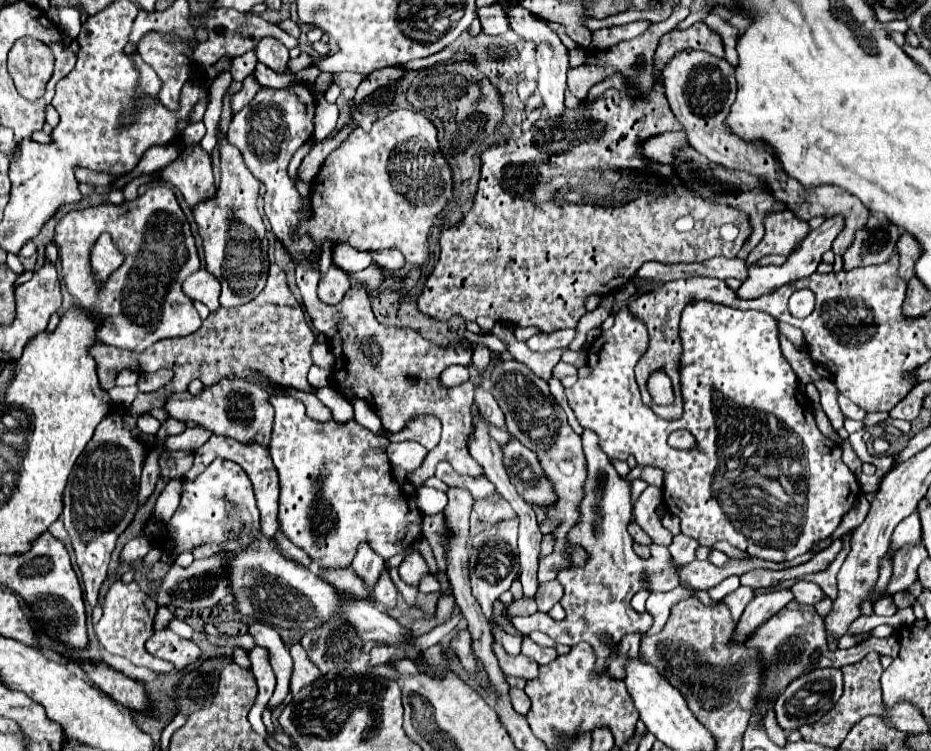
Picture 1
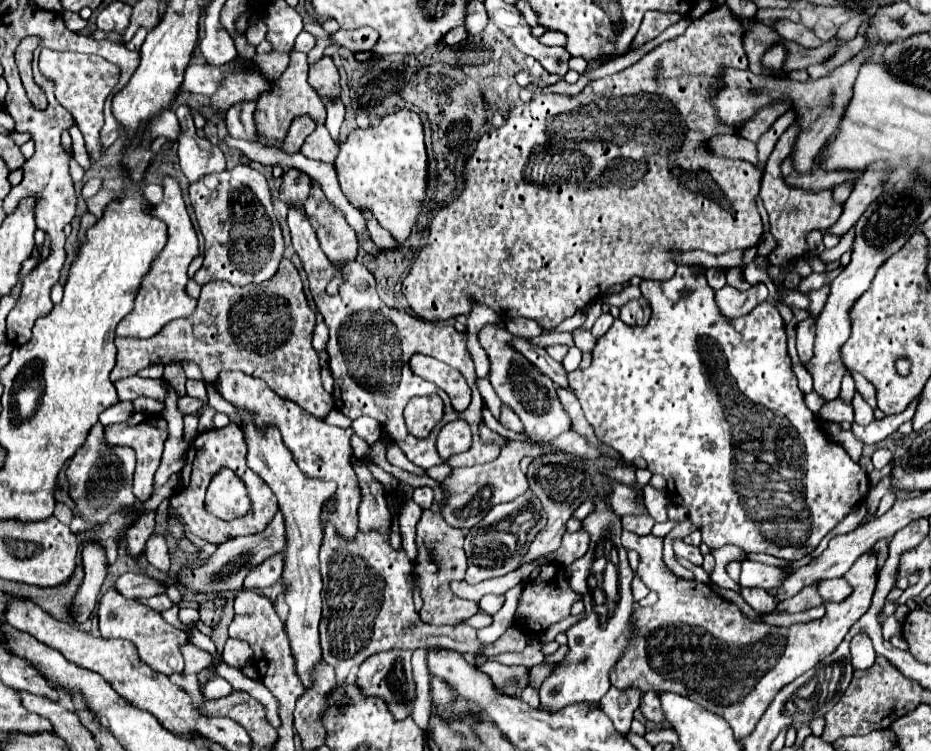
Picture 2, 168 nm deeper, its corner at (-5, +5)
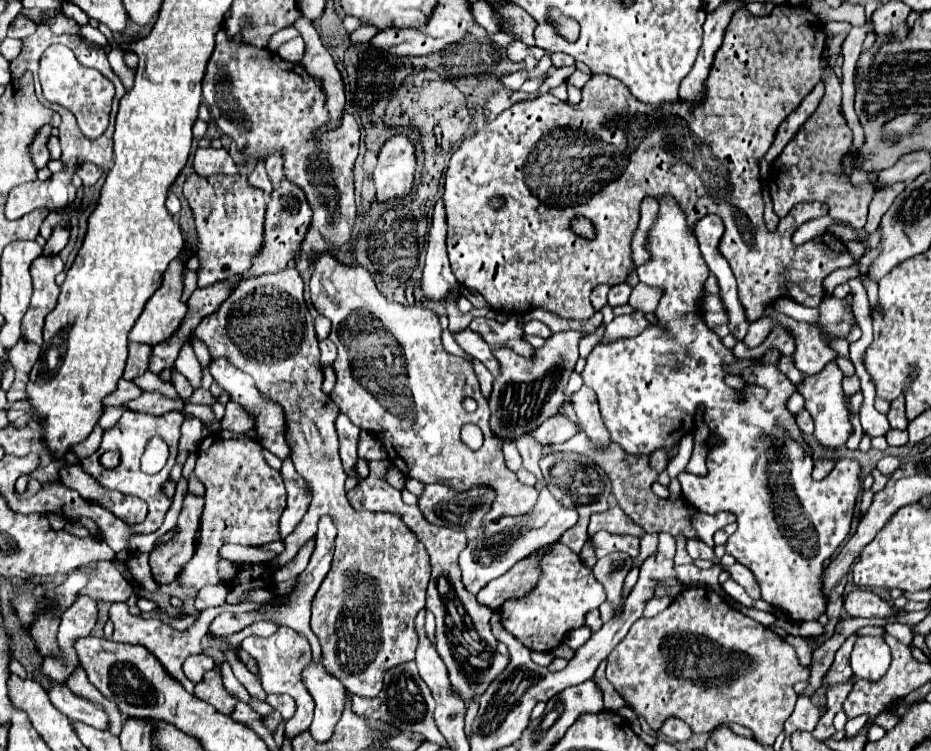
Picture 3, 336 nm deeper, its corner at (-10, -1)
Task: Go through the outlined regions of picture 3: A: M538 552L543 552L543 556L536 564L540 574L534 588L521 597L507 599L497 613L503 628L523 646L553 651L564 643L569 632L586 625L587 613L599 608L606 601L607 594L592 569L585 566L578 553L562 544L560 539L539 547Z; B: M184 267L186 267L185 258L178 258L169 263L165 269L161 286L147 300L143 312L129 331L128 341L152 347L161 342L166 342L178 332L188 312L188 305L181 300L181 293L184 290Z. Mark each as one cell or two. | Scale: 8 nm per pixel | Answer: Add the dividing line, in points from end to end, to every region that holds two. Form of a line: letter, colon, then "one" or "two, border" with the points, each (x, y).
A: one
B: one

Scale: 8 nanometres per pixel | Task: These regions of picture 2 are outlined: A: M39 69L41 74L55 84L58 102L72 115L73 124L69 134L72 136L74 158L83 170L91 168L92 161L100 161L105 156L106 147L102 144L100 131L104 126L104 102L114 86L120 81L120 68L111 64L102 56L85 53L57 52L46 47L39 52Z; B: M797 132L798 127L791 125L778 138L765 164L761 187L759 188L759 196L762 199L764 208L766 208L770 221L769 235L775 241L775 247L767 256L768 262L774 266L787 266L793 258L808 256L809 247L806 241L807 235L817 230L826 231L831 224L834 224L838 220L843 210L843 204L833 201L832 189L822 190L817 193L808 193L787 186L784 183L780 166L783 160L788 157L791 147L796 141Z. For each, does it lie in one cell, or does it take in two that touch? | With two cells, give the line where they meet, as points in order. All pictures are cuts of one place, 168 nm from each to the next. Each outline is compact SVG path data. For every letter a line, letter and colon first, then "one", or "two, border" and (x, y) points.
A: two, border (73, 123), (82, 134), (84, 146), (91, 161)
B: one

